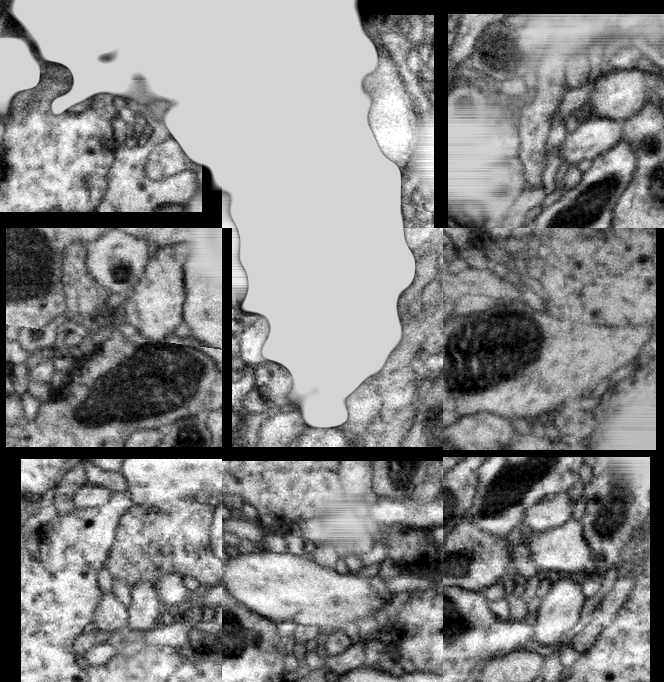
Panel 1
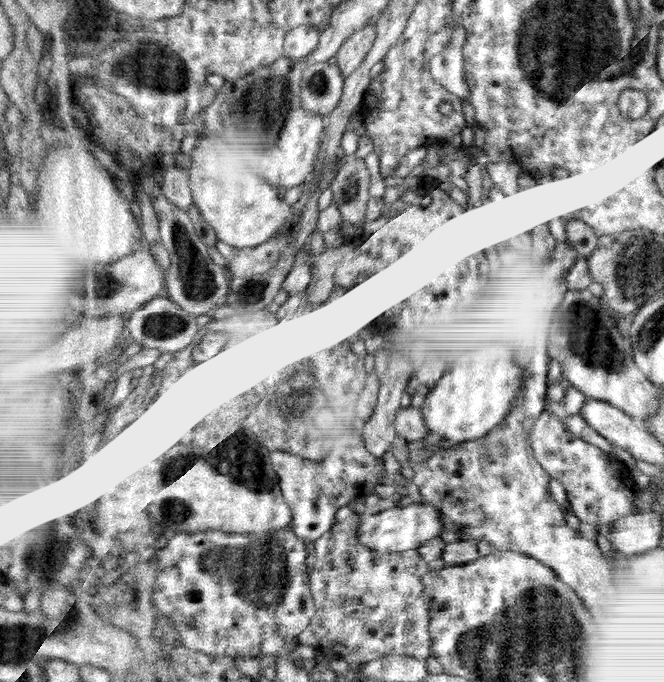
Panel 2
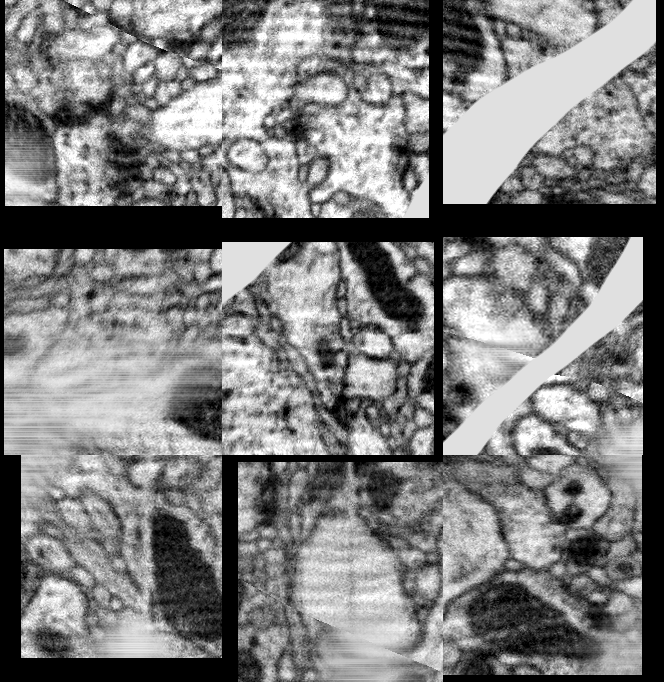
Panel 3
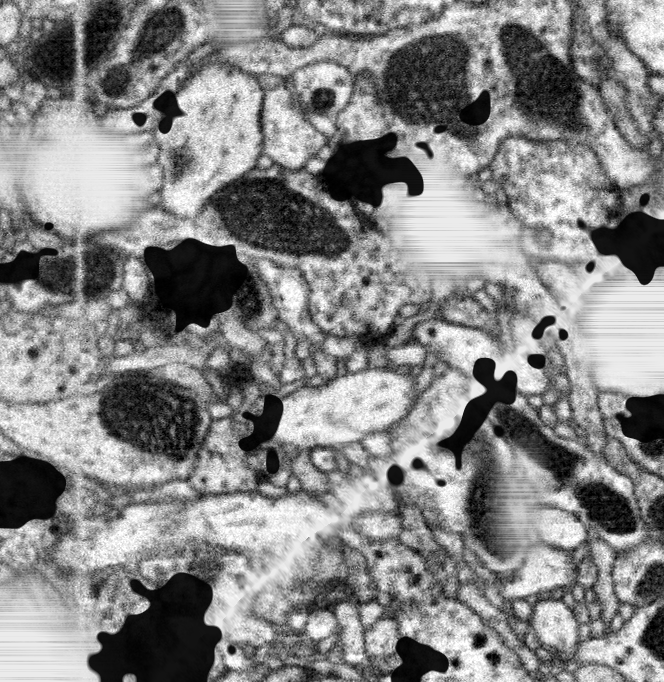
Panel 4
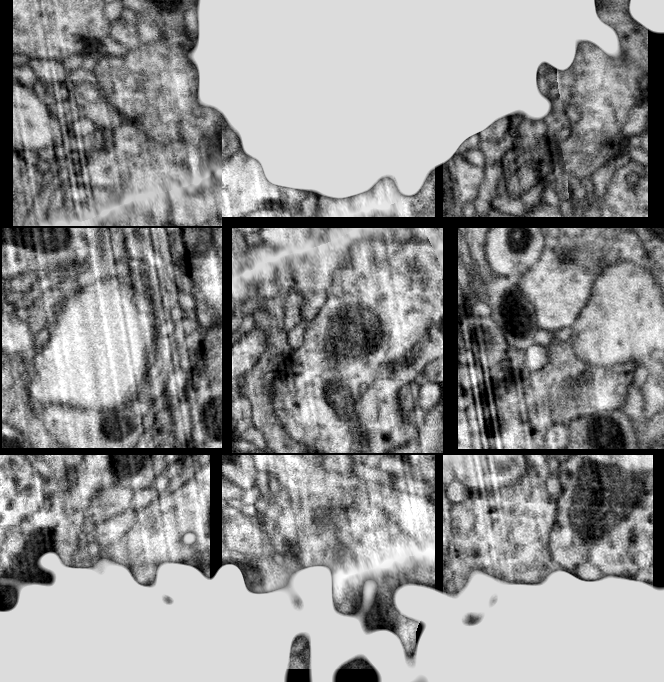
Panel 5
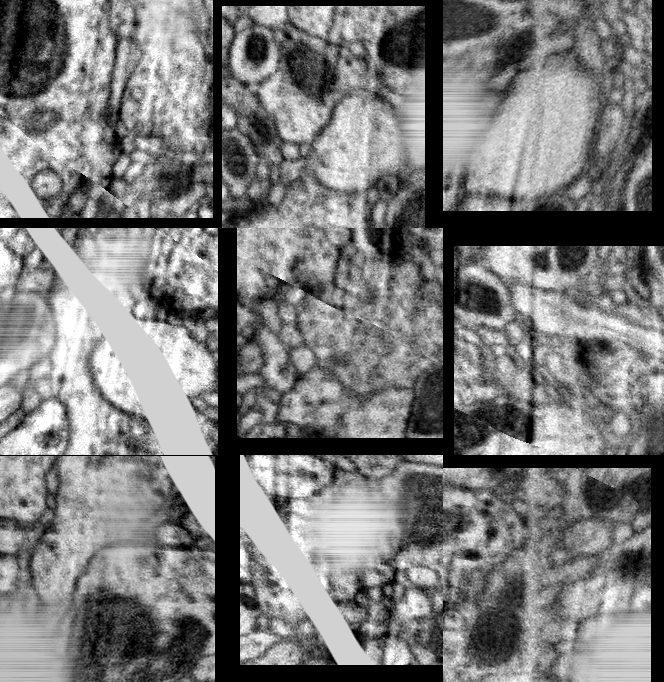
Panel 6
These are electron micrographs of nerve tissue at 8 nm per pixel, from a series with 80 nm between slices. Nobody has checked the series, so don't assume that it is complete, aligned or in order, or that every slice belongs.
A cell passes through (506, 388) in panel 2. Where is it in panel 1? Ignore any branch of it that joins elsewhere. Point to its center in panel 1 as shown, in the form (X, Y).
(282, 588)

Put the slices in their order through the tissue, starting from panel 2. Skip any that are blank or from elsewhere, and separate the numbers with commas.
2, 6, 5, 3, 1, 4

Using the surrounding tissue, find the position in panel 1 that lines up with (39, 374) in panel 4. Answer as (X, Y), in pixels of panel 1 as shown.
(605, 294)

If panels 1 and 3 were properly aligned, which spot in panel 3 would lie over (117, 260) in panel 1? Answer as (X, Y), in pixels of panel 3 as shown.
(575, 503)

